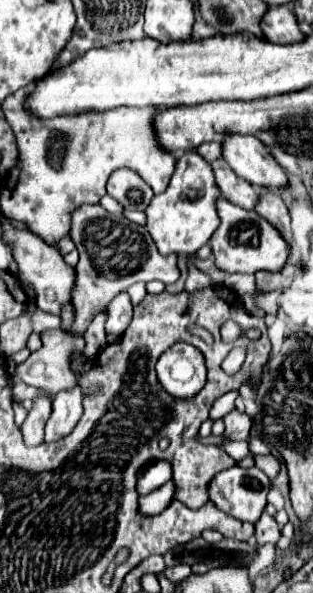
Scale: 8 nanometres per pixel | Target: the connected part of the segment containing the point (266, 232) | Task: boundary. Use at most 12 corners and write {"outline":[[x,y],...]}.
{"outline":[[218,201],[214,261],[226,273],[276,271],[288,245],[256,211]]}

